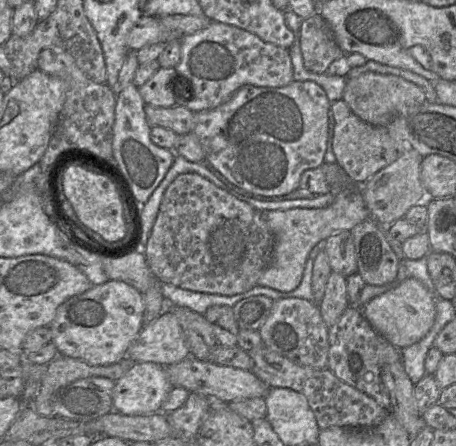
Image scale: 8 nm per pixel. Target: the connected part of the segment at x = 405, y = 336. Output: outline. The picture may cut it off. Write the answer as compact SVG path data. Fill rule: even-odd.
M408 277L397 287L373 298L361 307L370 325L393 346L403 349L420 341L435 321L436 296L419 280Z

